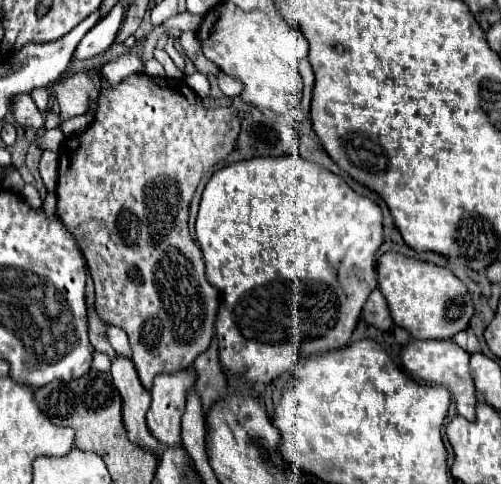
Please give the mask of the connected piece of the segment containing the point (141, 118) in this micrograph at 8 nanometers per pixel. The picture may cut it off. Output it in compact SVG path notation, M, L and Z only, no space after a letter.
M137 73L131 75L127 79L123 79L115 89L105 91L101 95L101 103L99 103L99 111L95 113L95 119L91 121L91 125L79 133L73 133L69 137L63 139L61 149L59 149L59 179L57 179L57 217L73 231L73 235L77 237L81 251L85 255L91 279L95 283L95 311L101 317L103 323L107 325L115 325L127 331L129 335L129 343L131 343L131 351L133 351L133 365L135 371L139 375L141 385L149 391L151 383L157 375L161 373L177 373L187 369L203 351L207 351L211 337L215 333L215 317L217 317L217 309L219 309L219 293L213 289L213 285L207 281L205 277L205 263L203 263L203 255L201 249L197 247L197 243L191 239L189 235L189 227L187 227L187 213L189 213L189 203L191 197L201 181L201 177L219 161L223 161L231 149L235 147L239 135L239 115L233 107L219 107L219 109L205 109L201 105L199 95L189 89L183 81L165 81L165 79L147 79L147 75Z

